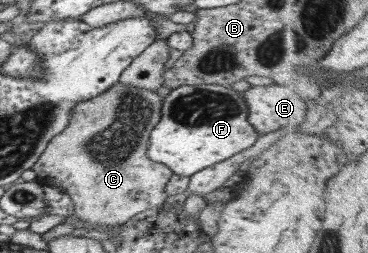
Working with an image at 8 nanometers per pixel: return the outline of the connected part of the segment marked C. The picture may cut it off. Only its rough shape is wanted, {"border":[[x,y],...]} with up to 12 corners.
{"border":[[155,91],[77,103],[30,169],[115,230],[161,206]]}

